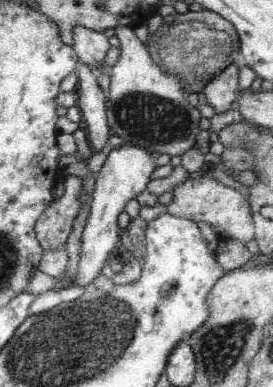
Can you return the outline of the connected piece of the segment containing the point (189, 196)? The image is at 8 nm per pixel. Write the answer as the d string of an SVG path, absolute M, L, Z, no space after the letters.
M194 175L174 187L172 193L173 200L170 205L167 205L167 214L196 222L205 221L213 230L221 228L225 232L225 241L237 240L239 244L246 245L254 239L253 213L247 197L244 197L241 192L221 184L215 178Z

